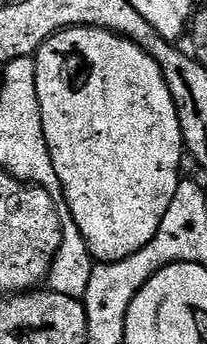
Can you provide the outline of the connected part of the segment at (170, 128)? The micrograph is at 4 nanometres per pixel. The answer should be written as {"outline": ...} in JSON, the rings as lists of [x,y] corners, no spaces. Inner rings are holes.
{"outline":[[[75,26],[69,30],[60,30],[53,38],[47,38],[40,49],[36,51],[36,87],[38,88],[38,108],[42,108],[42,132],[46,132],[46,144],[50,148],[50,160],[54,160],[54,172],[58,172],[58,180],[62,184],[62,192],[64,197],[62,199],[63,205],[68,205],[67,213],[74,220],[76,230],[80,234],[80,239],[86,244],[89,255],[97,263],[101,262],[117,262],[118,260],[126,260],[126,256],[134,256],[134,252],[138,252],[142,248],[146,248],[146,244],[150,244],[150,240],[154,240],[154,232],[158,232],[158,224],[162,224],[162,216],[166,212],[166,208],[170,208],[170,200],[174,200],[174,192],[178,192],[178,184],[182,181],[182,174],[180,174],[180,161],[186,158],[186,151],[184,149],[184,137],[182,136],[182,128],[178,120],[178,112],[174,104],[174,96],[170,96],[170,88],[166,88],[166,80],[164,73],[160,71],[160,65],[148,55],[138,44],[134,44],[129,38],[123,38],[120,34],[111,34],[109,30],[99,30],[93,26]]]}

